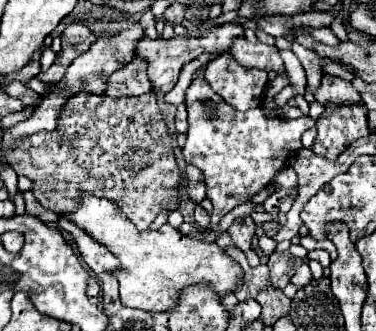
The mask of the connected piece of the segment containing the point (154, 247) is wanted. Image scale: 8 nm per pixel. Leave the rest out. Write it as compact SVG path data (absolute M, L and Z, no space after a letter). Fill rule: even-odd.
M81 194L77 210L63 216L83 228L95 242L103 244L121 260L121 268L115 270L113 276L119 280L123 306L163 312L175 306L179 292L187 286L207 284L219 296L223 296L227 292L235 292L237 284L241 282L241 266L235 264L233 258L215 242L209 244L189 238L169 224L163 224L159 230L137 230L133 222L127 222L127 218L119 216L115 204L105 198Z

